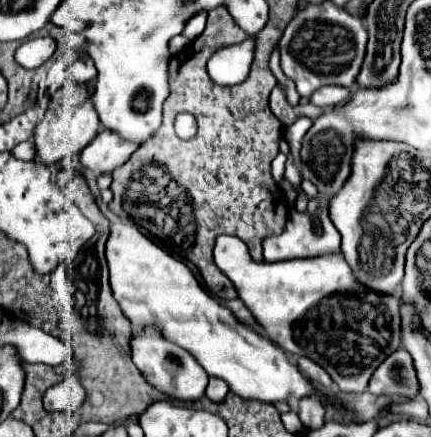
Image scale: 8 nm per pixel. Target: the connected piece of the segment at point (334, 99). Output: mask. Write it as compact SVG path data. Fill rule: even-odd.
M326 85L314 91L310 103L316 107L338 107L350 101L350 89L338 85Z

